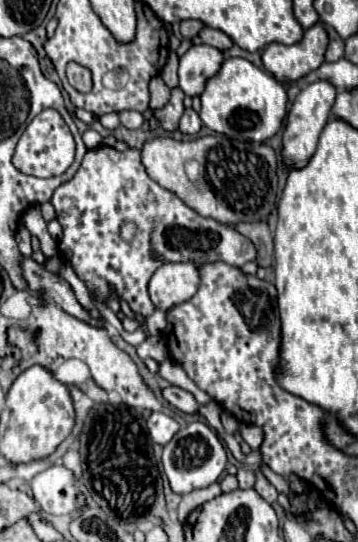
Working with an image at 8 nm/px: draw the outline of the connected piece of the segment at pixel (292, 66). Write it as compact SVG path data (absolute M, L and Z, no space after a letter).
M322 23L310 27L298 45L270 43L262 51L262 63L282 83L296 83L324 63L328 35Z

